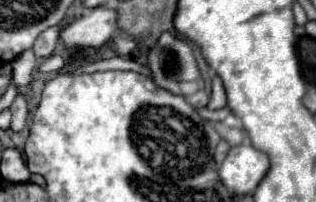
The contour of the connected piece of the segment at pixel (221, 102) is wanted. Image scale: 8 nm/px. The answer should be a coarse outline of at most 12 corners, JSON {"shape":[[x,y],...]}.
{"shape":[[213,78],[213,94],[209,110],[225,106],[225,90],[221,78]]}

